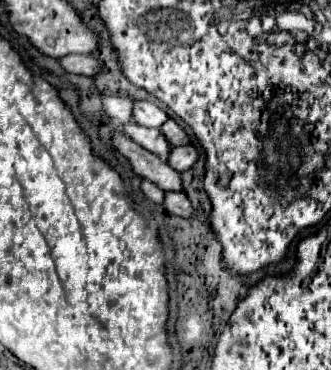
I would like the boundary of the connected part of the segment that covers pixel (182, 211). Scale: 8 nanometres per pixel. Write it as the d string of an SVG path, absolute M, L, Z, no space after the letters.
M166 192L164 194L164 208L170 214L182 216L182 218L190 218L192 216L192 206L190 206L190 200L186 198L184 192Z

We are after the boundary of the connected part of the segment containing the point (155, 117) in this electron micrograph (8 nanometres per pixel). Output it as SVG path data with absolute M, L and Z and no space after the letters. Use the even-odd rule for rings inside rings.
M136 100L134 102L132 118L134 118L136 124L146 126L146 128L160 128L168 120L168 116L156 104L146 102L146 100Z

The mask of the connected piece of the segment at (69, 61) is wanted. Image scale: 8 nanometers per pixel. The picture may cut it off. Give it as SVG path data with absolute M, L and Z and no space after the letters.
M70 54L70 56L62 56L56 58L58 64L64 68L64 72L68 74L84 74L84 76L96 76L100 66L92 56L84 56L84 54Z

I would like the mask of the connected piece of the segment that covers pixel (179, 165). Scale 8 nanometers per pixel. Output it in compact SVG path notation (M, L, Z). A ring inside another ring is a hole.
M178 146L178 148L172 148L170 150L170 156L168 156L168 164L176 170L176 172L182 172L182 170L188 170L192 168L192 164L196 162L198 158L198 150L194 146Z

